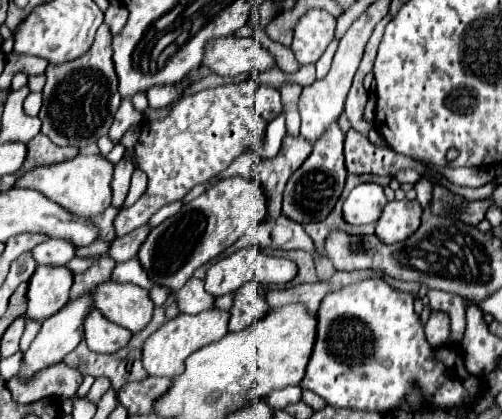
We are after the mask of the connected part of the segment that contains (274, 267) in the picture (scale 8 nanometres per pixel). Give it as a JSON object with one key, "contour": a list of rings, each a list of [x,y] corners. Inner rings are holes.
{"contour":[[[256,246],[252,248],[244,248],[234,252],[232,256],[226,256],[222,260],[218,260],[216,264],[212,264],[206,272],[204,278],[204,288],[206,292],[214,294],[214,296],[222,296],[222,294],[230,294],[234,290],[238,290],[242,284],[246,282],[260,282],[260,284],[286,284],[296,276],[298,268],[292,260],[288,258],[276,258],[276,256],[266,256],[262,252],[258,252]]]}

